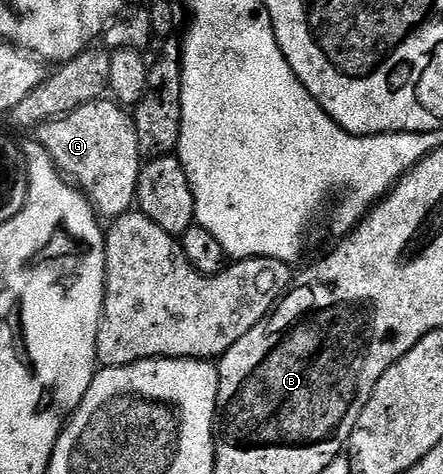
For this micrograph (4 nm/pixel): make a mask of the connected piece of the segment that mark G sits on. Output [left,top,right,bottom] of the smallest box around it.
[36,100,144,220]

